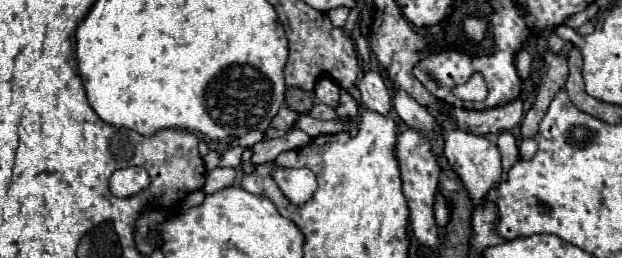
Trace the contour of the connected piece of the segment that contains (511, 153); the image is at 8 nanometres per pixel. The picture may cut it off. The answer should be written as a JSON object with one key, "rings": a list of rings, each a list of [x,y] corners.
{"rings":[[[501,132],[499,140],[497,140],[497,146],[499,146],[501,158],[503,158],[503,176],[507,178],[507,170],[519,160],[519,150],[517,150],[517,144],[515,144],[515,136],[509,134],[509,132]]]}

